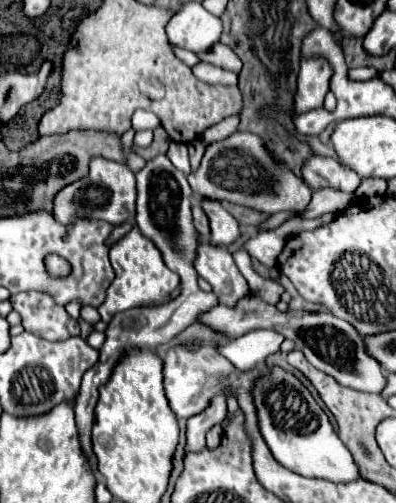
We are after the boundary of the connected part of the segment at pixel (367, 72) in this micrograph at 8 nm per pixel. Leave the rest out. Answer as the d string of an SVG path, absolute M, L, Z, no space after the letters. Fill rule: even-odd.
M360 67L348 71L348 76L352 80L368 80L379 75L379 72L372 67Z

